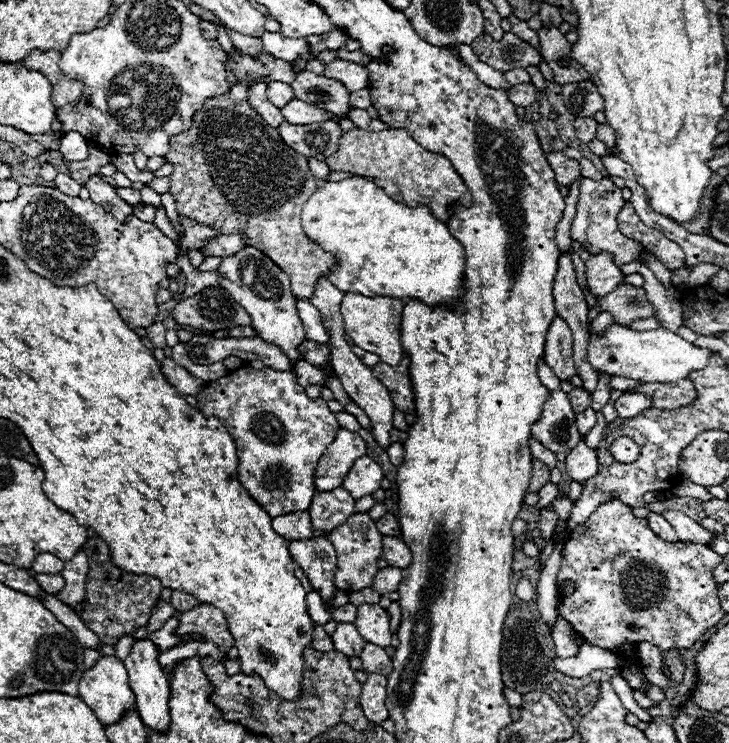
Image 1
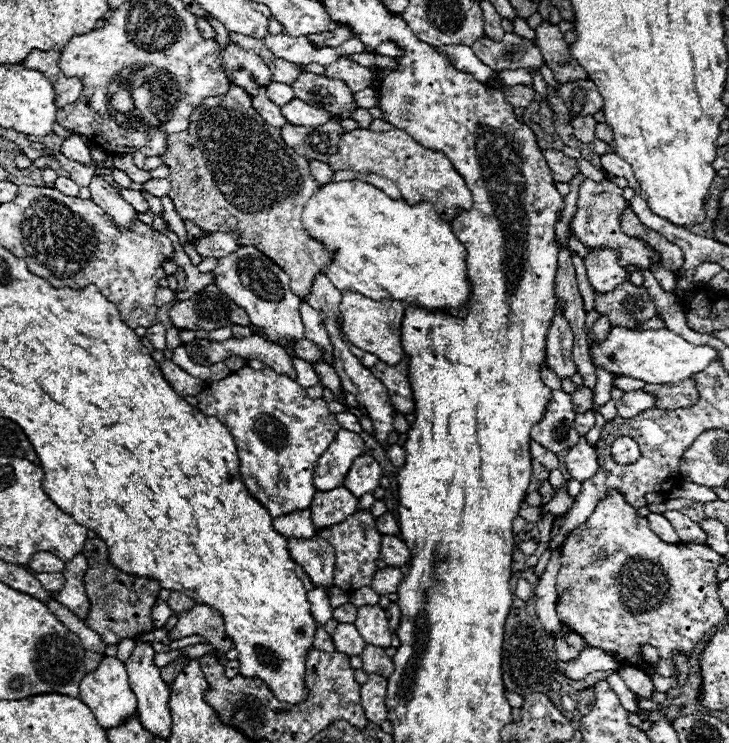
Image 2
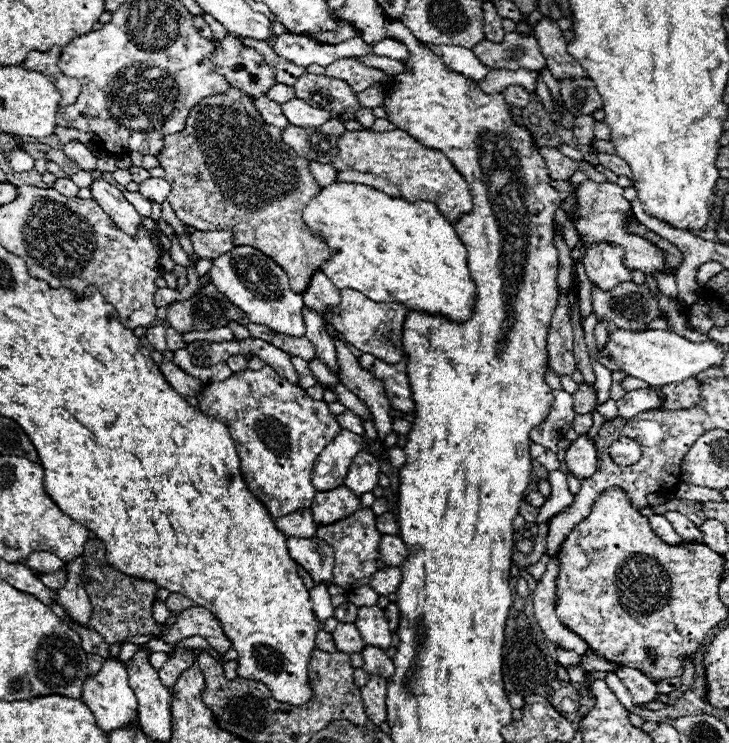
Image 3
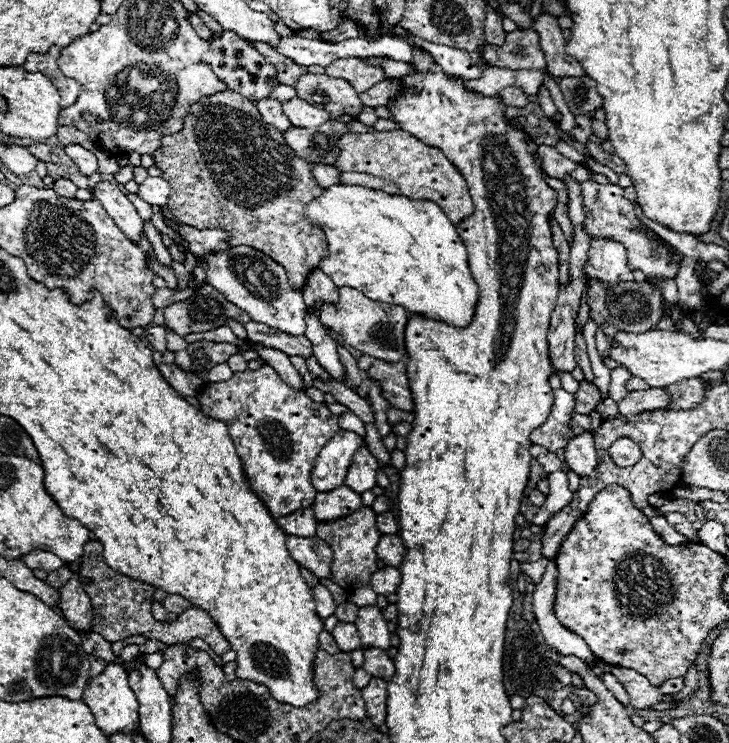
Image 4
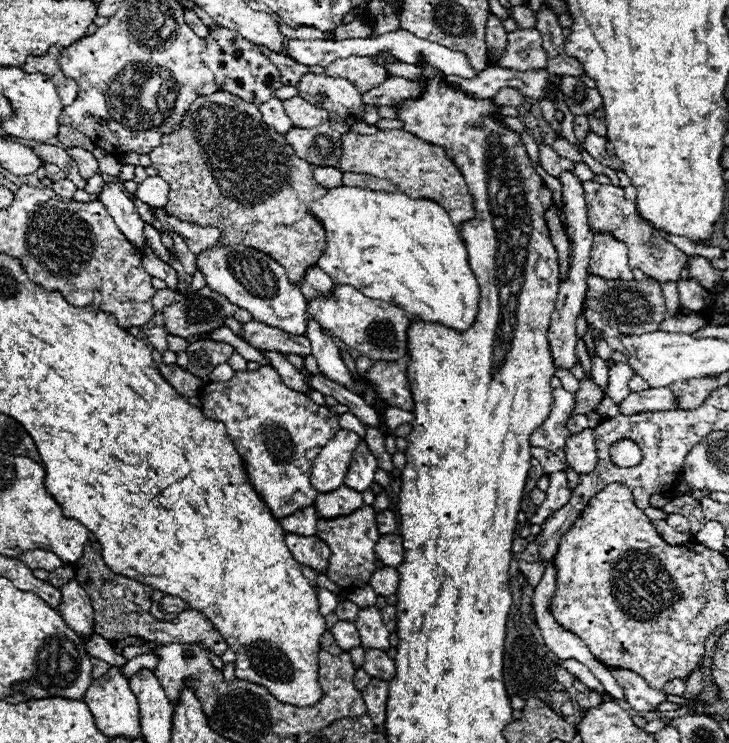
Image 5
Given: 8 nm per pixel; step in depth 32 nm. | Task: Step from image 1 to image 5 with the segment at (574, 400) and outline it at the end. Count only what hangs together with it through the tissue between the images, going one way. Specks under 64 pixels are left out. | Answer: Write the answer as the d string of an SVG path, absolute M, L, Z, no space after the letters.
M584 378L584 380L580 380L580 388L578 388L578 392L574 396L576 396L574 414L590 414L592 410L596 410L596 406L604 398L604 392L592 380Z

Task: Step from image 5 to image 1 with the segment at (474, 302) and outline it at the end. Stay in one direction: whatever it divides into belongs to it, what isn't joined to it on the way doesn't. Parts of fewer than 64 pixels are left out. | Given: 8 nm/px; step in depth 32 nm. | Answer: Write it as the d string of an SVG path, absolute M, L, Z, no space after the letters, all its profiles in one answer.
M362 176L344 178L338 182L324 182L302 208L304 232L320 244L326 252L338 258L338 264L328 279L342 292L358 292L366 296L394 296L420 298L426 304L450 304L462 296L464 278L464 248L448 232L448 226L436 220L426 206L408 208L392 200L372 180Z

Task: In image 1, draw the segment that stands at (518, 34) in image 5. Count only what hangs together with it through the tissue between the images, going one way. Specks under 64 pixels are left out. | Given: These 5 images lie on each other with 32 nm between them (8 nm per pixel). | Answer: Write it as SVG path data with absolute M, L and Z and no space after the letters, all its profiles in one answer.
M484 32L470 46L478 56L478 60L500 72L508 72L512 68L526 68L530 64L540 64L542 58L536 48L526 44L512 32L506 32L502 40L492 40L492 36Z

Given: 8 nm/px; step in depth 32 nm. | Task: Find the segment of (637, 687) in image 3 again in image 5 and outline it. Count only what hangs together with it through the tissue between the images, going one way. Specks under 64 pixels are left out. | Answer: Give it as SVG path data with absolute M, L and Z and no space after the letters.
M612 668L610 672L616 678L616 682L624 688L626 702L636 712L650 712L650 710L656 710L656 706L660 702L666 702L666 694L656 688L650 688L646 684L646 680L642 676L638 676L636 672L622 670L622 668Z

